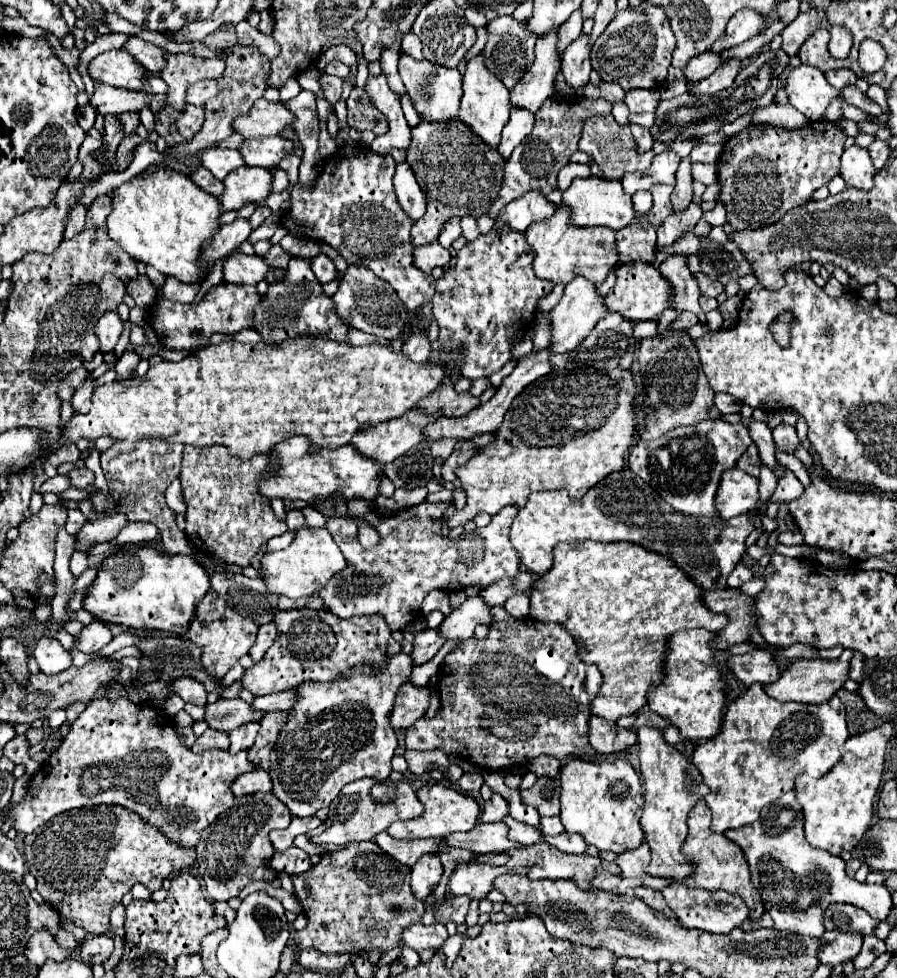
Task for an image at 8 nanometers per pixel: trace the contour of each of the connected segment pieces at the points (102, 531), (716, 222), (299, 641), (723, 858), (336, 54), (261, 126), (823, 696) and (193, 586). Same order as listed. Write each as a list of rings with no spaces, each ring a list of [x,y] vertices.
[[[113,514],[113,516],[103,516],[97,518],[93,522],[87,522],[77,534],[75,534],[75,550],[79,552],[89,552],[91,546],[95,544],[103,544],[113,540],[121,528],[127,526],[127,520],[123,520],[123,516]]]
[[[717,200],[717,206],[709,212],[703,214],[703,218],[711,224],[711,226],[723,226],[725,224],[725,204],[721,200]]]
[[[301,608],[277,612],[273,622],[279,628],[275,644],[257,664],[253,664],[241,676],[243,688],[253,696],[291,690],[295,688],[295,684],[301,684],[301,680],[335,680],[335,676],[339,676],[339,672],[347,672],[351,664],[363,660],[377,664],[387,656],[389,628],[377,614],[341,620],[327,610]]]
[[[699,800],[695,804],[695,808],[689,812],[689,836],[683,844],[683,854],[695,862],[695,872],[683,880],[683,884],[687,888],[703,888],[709,892],[715,890],[725,890],[729,894],[737,894],[749,908],[749,918],[751,920],[759,920],[763,916],[763,902],[759,900],[759,892],[755,892],[755,886],[751,884],[751,876],[749,876],[749,866],[745,862],[743,850],[727,840],[725,834],[715,834],[709,828],[711,824],[711,810],[707,808],[705,800]]]
[[[338,45],[329,48],[325,53],[321,54],[316,66],[318,69],[324,70],[325,66],[333,60],[339,60],[344,64],[351,66],[357,63],[357,56],[350,47]]]
[[[263,98],[253,104],[249,114],[235,118],[231,126],[243,138],[275,136],[285,126],[289,126],[293,118],[295,116],[291,116],[291,112],[281,102],[269,102]]]
[[[849,650],[843,652],[837,660],[823,660],[823,658],[799,658],[793,664],[787,664],[777,682],[763,686],[767,696],[779,702],[803,702],[803,704],[821,704],[827,702],[847,680],[849,672]]]
[[[127,546],[107,556],[97,568],[97,578],[87,588],[83,608],[95,618],[111,614],[111,624],[181,634],[187,630],[195,606],[203,600],[209,588],[209,574],[195,558],[167,554],[153,546]]]

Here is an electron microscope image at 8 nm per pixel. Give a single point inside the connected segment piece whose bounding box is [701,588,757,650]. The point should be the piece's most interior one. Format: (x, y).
(737, 606)

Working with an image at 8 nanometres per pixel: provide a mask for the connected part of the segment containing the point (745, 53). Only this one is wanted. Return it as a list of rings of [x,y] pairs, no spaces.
[[[778,20],[774,22],[773,25],[770,25],[766,29],[767,31],[743,42],[743,44],[740,44],[739,46],[723,51],[721,56],[725,60],[732,57],[743,60],[757,54],[766,43],[769,44],[777,34],[780,34],[783,31],[785,27],[786,25]]]

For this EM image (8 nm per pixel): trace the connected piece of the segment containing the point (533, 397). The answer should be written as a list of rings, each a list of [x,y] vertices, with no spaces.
[[[573,368],[571,372],[553,372],[529,384],[509,406],[503,428],[497,430],[497,438],[467,464],[455,468],[455,476],[467,492],[467,504],[455,510],[447,526],[457,528],[471,522],[479,512],[495,516],[503,506],[523,508],[531,492],[561,490],[565,488],[571,498],[579,500],[607,474],[623,468],[623,454],[633,446],[635,438],[635,408],[633,398],[637,386],[631,370],[615,368],[607,372],[595,372],[593,368]]]

